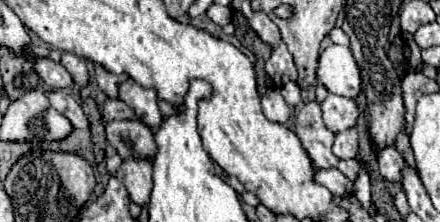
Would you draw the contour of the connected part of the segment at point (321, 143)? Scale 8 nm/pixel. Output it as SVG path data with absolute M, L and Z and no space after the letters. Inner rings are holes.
M303 104L297 110L295 134L299 136L303 148L311 156L315 168L333 168L339 158L331 152L335 134L323 124L319 104Z

